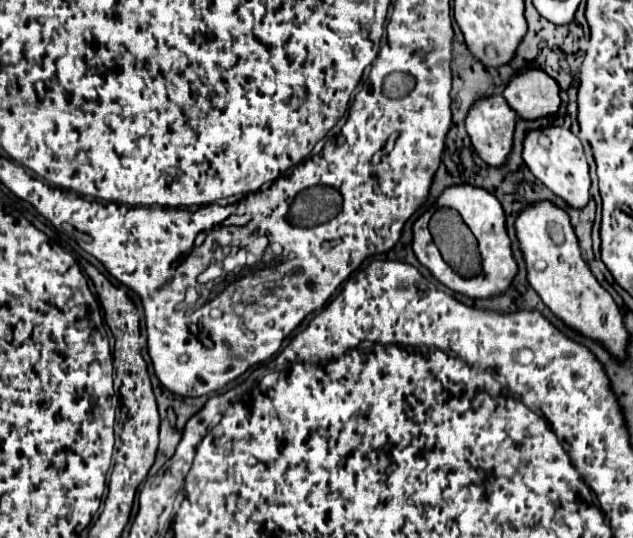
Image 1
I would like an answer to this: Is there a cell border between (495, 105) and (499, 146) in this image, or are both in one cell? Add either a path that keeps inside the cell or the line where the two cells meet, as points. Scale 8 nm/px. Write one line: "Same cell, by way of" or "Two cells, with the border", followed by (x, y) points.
Same cell, by way of (502, 126)

